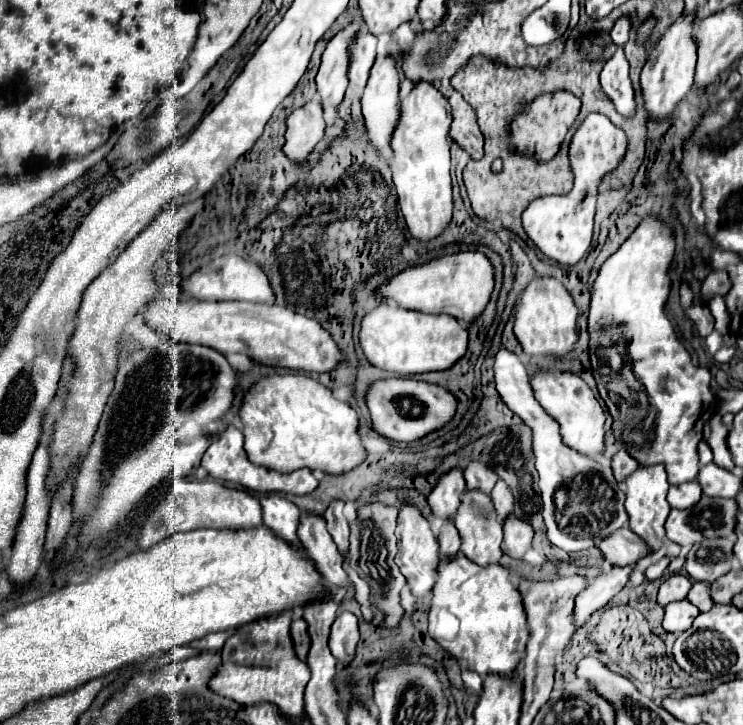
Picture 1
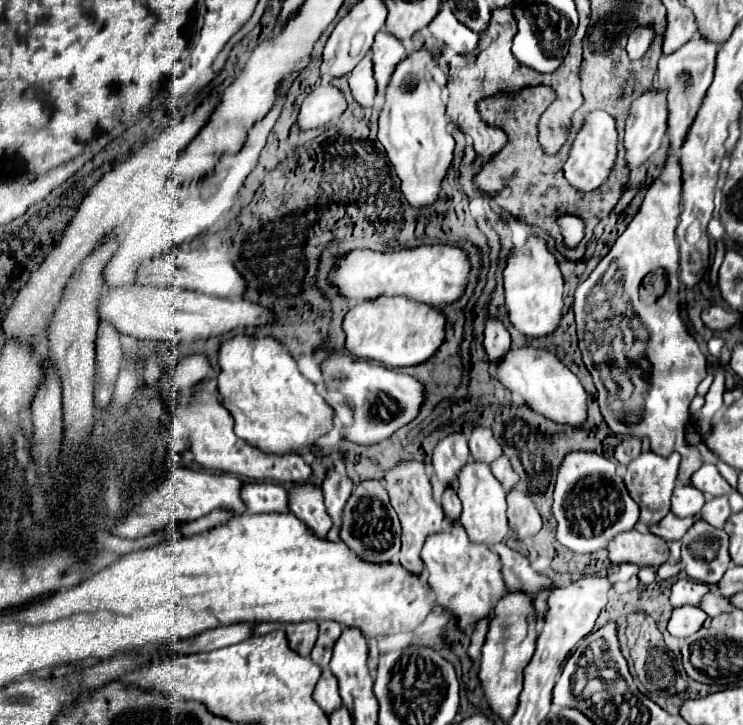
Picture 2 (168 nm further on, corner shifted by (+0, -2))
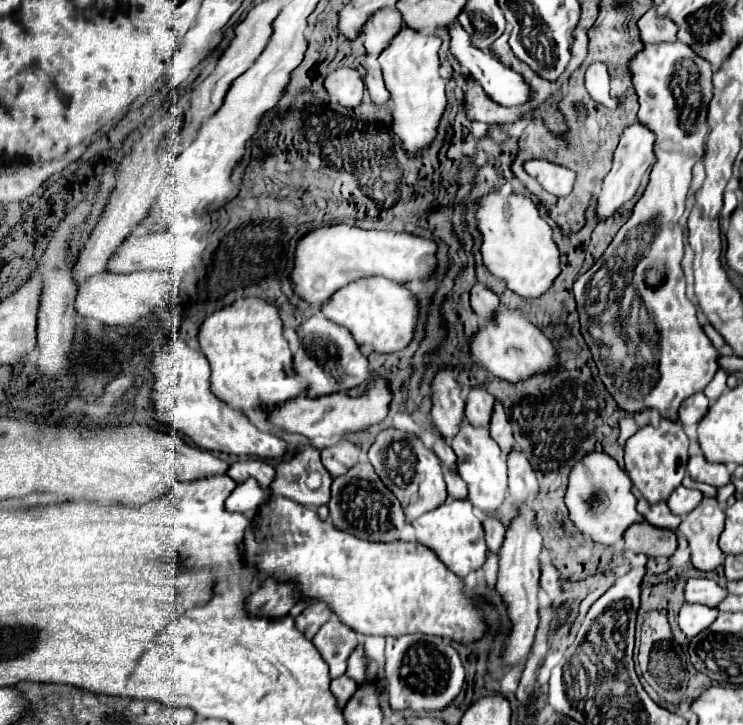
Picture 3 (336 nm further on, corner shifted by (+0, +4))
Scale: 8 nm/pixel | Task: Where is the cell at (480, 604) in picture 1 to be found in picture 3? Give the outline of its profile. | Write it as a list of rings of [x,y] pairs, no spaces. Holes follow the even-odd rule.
[[[446,500],[436,510],[430,510],[422,514],[418,520],[412,522],[414,536],[420,544],[432,548],[438,558],[454,572],[460,574],[460,578],[468,576],[470,570],[480,570],[486,560],[486,542],[484,542],[484,530],[482,520],[474,514],[474,508],[468,500]]]

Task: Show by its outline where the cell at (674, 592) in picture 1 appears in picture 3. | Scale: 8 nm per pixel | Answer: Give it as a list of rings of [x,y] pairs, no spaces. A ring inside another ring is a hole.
[[[692,578],[686,584],[686,602],[704,604],[710,608],[716,608],[726,598],[726,588],[718,586],[716,580],[708,578]]]

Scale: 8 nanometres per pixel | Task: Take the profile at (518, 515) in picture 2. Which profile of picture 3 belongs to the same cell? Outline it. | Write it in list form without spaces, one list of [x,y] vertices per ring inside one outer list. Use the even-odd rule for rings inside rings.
[[[520,448],[508,454],[508,488],[516,506],[528,500],[528,492],[538,492],[536,472]]]

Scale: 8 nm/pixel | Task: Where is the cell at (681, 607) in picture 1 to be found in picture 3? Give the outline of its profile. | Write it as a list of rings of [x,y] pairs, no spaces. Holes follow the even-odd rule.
[[[684,604],[682,610],[680,610],[680,616],[678,616],[678,624],[680,624],[680,630],[694,638],[696,634],[700,634],[702,630],[706,630],[718,616],[720,612],[716,608],[708,608],[708,606],[696,606],[696,604]]]

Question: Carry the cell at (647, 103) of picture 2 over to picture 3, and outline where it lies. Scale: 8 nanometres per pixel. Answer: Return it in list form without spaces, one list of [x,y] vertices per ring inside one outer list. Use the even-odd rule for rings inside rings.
[[[638,122],[632,124],[632,128],[626,128],[622,138],[620,138],[620,144],[614,152],[614,164],[612,164],[612,170],[606,174],[604,182],[602,182],[602,190],[596,198],[596,218],[598,222],[602,220],[608,220],[622,204],[626,204],[638,190],[640,186],[640,180],[644,176],[644,172],[654,164],[654,152],[652,152],[652,146],[654,146],[654,138],[652,138],[652,132],[644,130],[644,126],[640,126]]]

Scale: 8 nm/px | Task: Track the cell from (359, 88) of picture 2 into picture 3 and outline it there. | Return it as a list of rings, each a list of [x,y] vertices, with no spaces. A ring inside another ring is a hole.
[[[368,66],[368,74],[366,74],[364,82],[366,82],[366,88],[368,88],[374,104],[386,104],[390,100],[390,92],[384,86],[382,70],[378,66]]]

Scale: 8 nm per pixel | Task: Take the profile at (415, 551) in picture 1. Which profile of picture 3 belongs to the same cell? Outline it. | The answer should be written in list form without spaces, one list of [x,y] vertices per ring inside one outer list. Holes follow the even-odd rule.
[[[384,428],[378,432],[374,444],[370,446],[368,460],[386,488],[392,490],[392,494],[400,500],[408,522],[440,506],[440,502],[446,502],[446,482],[442,476],[444,468],[438,456],[430,448],[426,448],[420,438],[408,436],[396,428]]]

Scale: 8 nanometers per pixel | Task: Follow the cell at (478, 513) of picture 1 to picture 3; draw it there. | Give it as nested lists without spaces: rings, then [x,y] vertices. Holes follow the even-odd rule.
[[[468,420],[460,424],[458,434],[452,440],[452,448],[458,456],[456,466],[464,482],[468,484],[468,500],[472,502],[474,508],[478,508],[484,514],[494,514],[498,506],[504,500],[504,490],[506,490],[506,456],[496,446],[496,440],[490,436],[490,432],[482,426],[472,426]]]

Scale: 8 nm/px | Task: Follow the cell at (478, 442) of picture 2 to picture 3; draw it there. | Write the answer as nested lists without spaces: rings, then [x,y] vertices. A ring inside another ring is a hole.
[[[472,388],[468,392],[468,402],[464,408],[464,414],[470,422],[476,422],[476,426],[488,426],[488,416],[494,406],[494,396],[486,392],[486,388]]]

